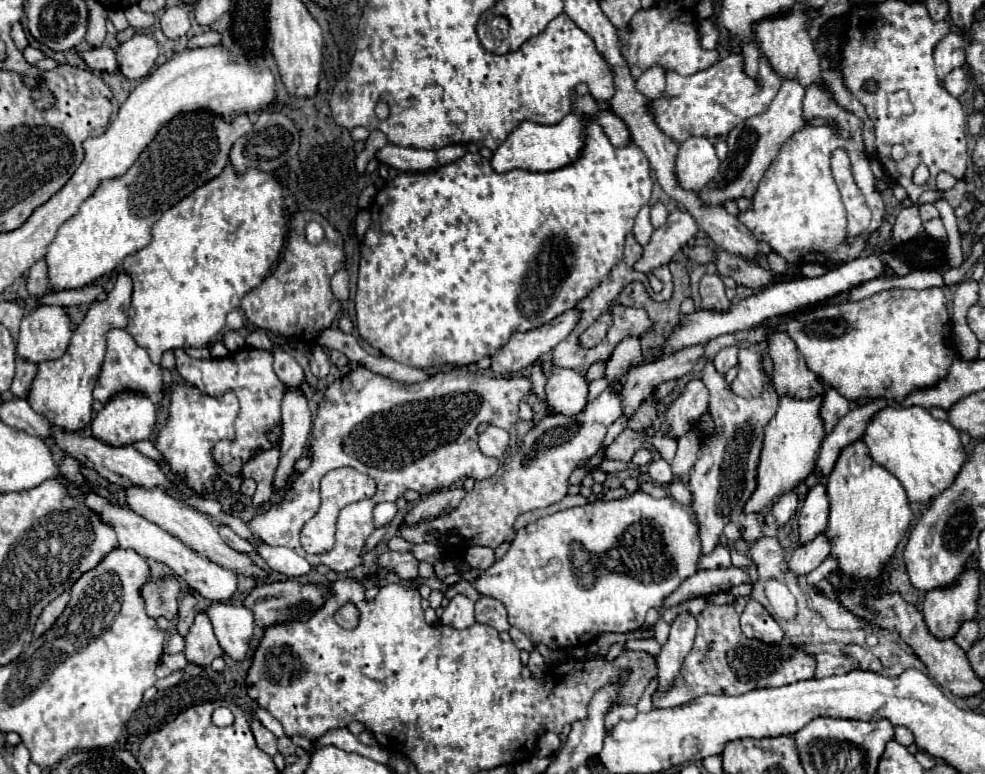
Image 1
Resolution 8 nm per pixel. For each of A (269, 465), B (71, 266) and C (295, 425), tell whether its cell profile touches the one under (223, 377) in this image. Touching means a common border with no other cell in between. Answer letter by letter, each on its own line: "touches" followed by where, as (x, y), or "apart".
A: touches (269, 438)
B: apart
C: touches (281, 402)

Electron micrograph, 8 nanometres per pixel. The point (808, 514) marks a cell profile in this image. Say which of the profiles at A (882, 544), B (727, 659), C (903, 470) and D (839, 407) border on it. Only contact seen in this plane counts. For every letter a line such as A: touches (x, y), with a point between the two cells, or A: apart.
A: touches (829, 504)
B: apart
C: apart
D: apart

